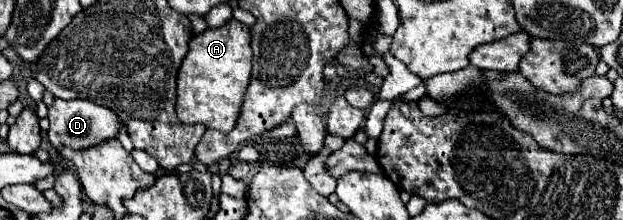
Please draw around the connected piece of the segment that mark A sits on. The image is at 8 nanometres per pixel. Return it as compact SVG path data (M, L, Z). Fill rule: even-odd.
M229 19L223 27L205 29L189 41L189 53L185 55L177 73L177 117L185 125L201 123L207 129L229 133L235 127L243 95L251 77L253 53L249 47L249 27L237 19Z

